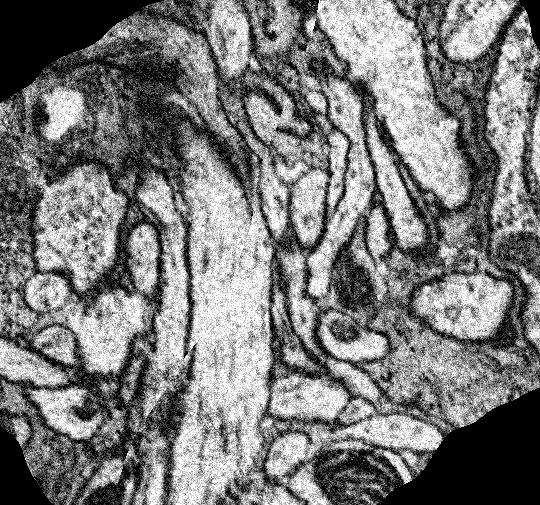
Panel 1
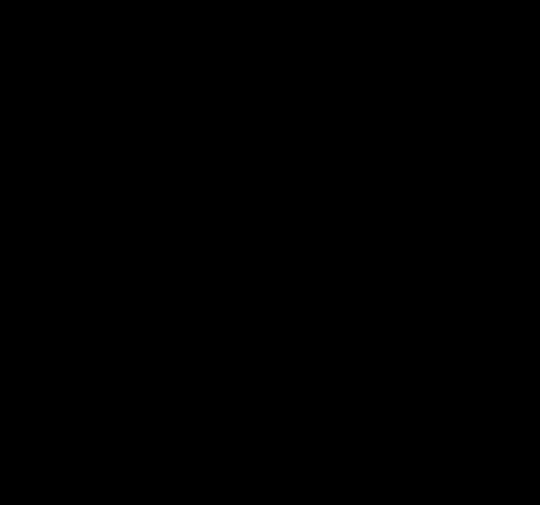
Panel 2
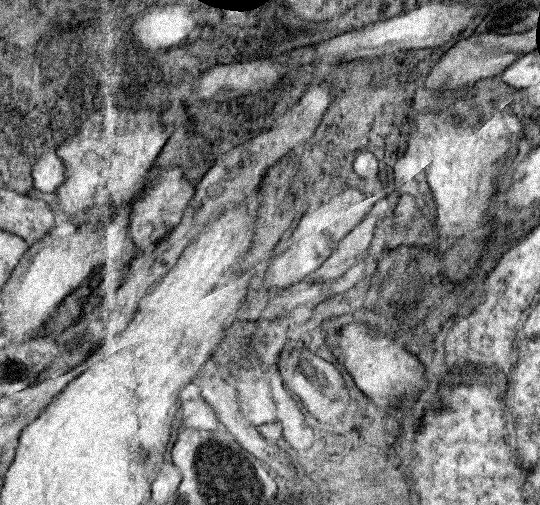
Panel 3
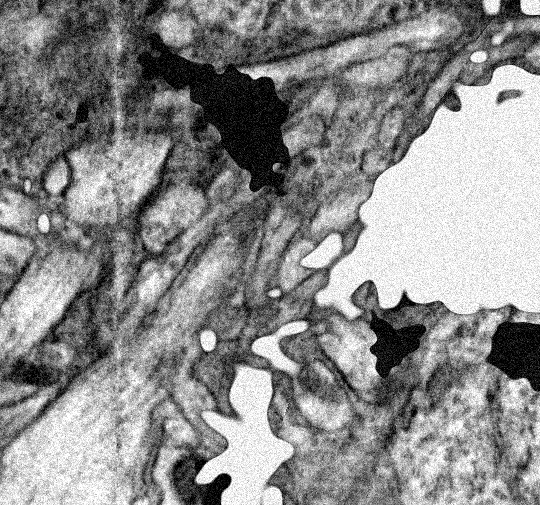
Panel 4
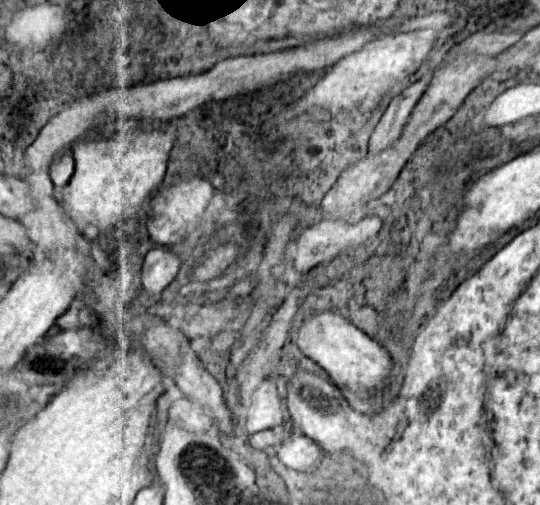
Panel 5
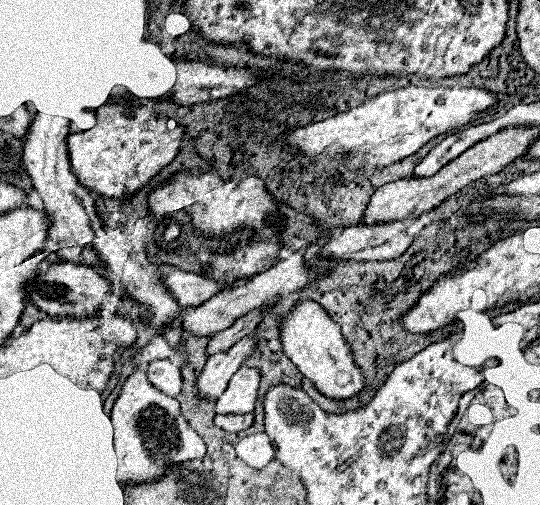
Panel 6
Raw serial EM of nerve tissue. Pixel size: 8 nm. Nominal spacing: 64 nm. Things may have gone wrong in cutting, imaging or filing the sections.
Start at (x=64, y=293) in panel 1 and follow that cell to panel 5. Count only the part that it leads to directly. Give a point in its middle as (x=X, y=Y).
(x=64, y=169)

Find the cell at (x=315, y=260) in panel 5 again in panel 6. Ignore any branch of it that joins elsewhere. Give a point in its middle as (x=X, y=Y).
(x=378, y=241)

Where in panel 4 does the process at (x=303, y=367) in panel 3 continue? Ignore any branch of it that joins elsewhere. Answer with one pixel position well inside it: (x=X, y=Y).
(x=320, y=400)

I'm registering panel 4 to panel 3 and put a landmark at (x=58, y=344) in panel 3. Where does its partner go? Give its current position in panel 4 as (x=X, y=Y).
(x=68, y=346)

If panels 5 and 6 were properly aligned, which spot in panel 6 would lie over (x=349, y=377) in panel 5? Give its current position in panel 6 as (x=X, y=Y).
(x=323, y=389)

